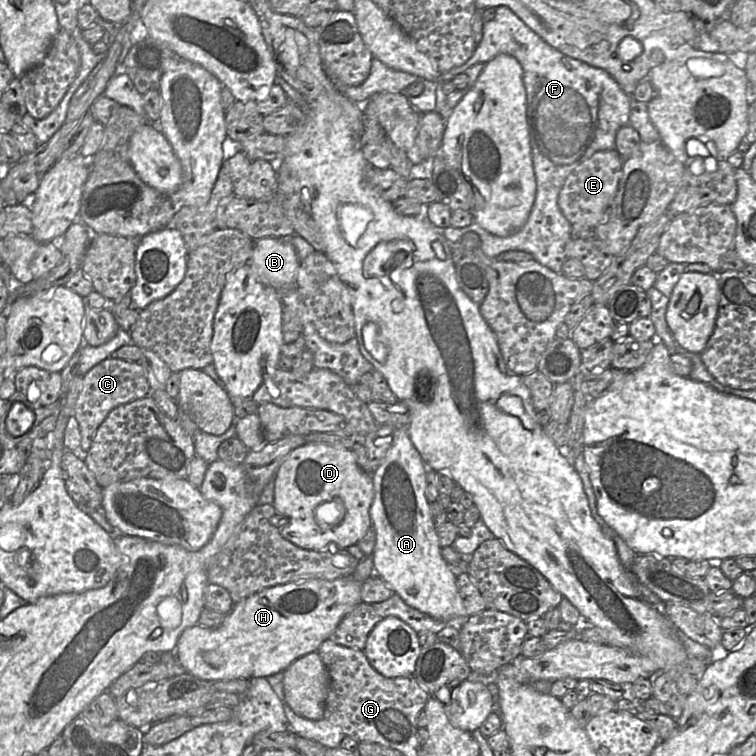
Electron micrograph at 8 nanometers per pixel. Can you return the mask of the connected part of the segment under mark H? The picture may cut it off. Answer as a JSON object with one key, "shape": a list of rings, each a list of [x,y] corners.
{"shape":[[[353,576],[334,580],[308,579],[266,588],[236,603],[217,628],[200,624],[185,629],[180,635],[175,657],[187,673],[206,681],[252,679],[284,672],[298,658],[316,652],[327,640],[340,621],[362,601],[362,583]]]}

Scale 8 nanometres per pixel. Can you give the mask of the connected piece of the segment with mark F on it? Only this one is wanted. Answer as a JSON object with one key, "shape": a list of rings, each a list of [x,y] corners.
{"shape":[[[498,6],[495,18],[483,23],[482,39],[471,58],[439,77],[439,81],[446,82],[461,73],[468,76],[468,87],[447,95],[450,110],[475,84],[480,63],[487,63],[499,54],[514,57],[523,69],[536,198],[524,226],[508,237],[490,234],[475,221],[464,228],[450,225],[443,229],[443,235],[448,242],[456,243],[466,233],[473,232],[479,235],[481,249],[490,258],[507,251],[524,251],[553,272],[561,273],[567,260],[565,246],[571,238],[572,225],[559,208],[559,193],[568,175],[594,153],[615,150],[617,131],[629,125],[631,96],[605,70],[564,55],[541,39],[511,9]]]}

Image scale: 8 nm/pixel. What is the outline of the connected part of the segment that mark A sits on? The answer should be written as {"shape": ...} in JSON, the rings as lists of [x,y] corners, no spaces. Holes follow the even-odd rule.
{"shape":[[[396,427],[392,436],[392,445],[383,462],[372,473],[375,497],[370,507],[370,518],[376,533],[376,542],[371,557],[375,574],[408,606],[447,624],[457,624],[460,627],[467,619],[466,613],[458,593],[458,576],[442,557],[442,548],[431,517],[430,503],[426,498],[426,463],[414,447],[406,427]],[[411,588],[416,590],[415,595],[409,593]]]}

